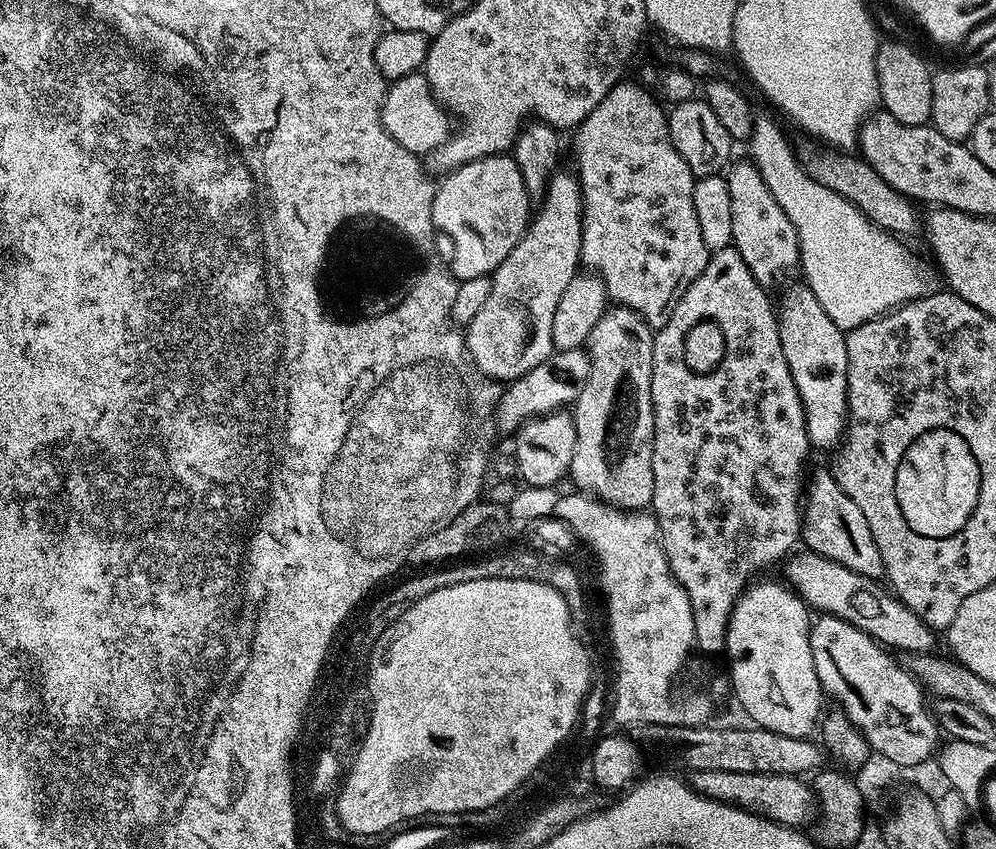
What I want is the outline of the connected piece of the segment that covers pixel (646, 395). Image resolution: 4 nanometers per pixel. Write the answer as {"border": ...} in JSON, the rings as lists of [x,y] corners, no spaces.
{"border":[[[609,307],[598,318],[598,326],[590,330],[586,351],[592,369],[586,386],[580,388],[580,396],[574,405],[572,421],[576,427],[576,445],[570,469],[570,480],[580,490],[587,490],[597,500],[613,504],[625,510],[644,510],[651,505],[654,494],[654,410],[650,382],[652,381],[653,329],[632,308]]]}

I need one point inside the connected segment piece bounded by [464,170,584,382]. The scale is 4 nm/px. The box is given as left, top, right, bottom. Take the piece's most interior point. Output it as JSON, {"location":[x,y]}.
{"location":[513,332]}

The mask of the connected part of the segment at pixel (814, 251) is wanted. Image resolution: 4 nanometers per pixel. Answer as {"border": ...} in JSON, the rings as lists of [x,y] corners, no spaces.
{"border":[[[757,115],[752,121],[752,133],[748,136],[746,147],[750,155],[750,163],[762,176],[762,182],[774,194],[774,202],[782,206],[786,218],[794,226],[800,243],[800,267],[804,272],[803,283],[814,290],[814,298],[822,302],[822,310],[830,314],[834,323],[845,330],[851,330],[862,326],[866,322],[876,320],[893,308],[899,308],[902,304],[910,304],[920,296],[927,296],[933,291],[932,272],[907,248],[905,241],[891,232],[884,232],[874,222],[870,222],[842,194],[814,182],[804,173],[794,148],[788,145],[784,132],[768,116]]]}

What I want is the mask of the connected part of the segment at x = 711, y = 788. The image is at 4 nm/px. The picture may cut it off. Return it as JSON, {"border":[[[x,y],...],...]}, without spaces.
{"border":[[[702,770],[692,772],[692,789],[701,792],[706,798],[723,804],[733,804],[755,816],[765,816],[776,824],[786,824],[799,829],[800,824],[811,825],[818,812],[818,801],[813,785],[807,779],[798,776],[779,776],[778,774],[742,774],[730,770]]]}

